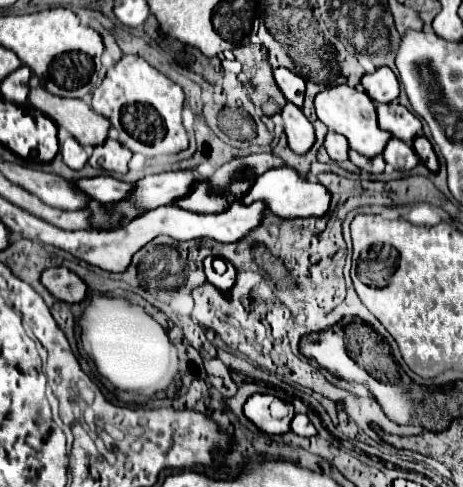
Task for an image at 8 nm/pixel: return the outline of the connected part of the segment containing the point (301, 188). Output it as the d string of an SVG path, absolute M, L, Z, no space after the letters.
M276 167L276 169L268 169L266 173L262 173L258 177L258 181L254 181L254 189L250 189L250 193L246 193L246 197L242 197L244 205L256 203L256 201L264 203L270 213L274 213L276 217L282 217L282 219L322 217L328 211L330 195L328 195L328 191L320 183L306 181L294 169L290 169L290 167Z

